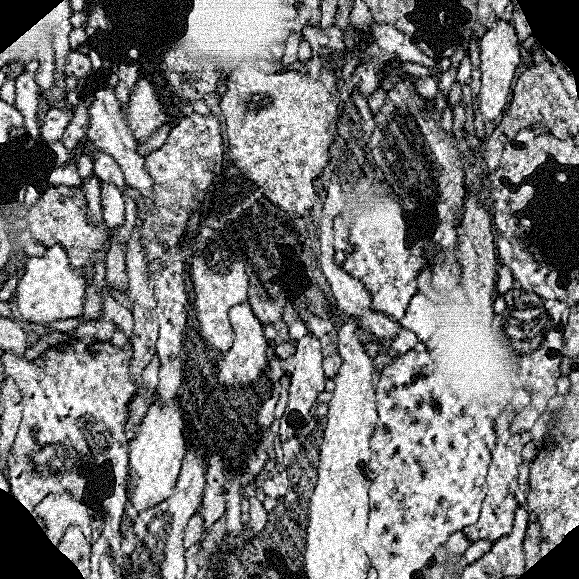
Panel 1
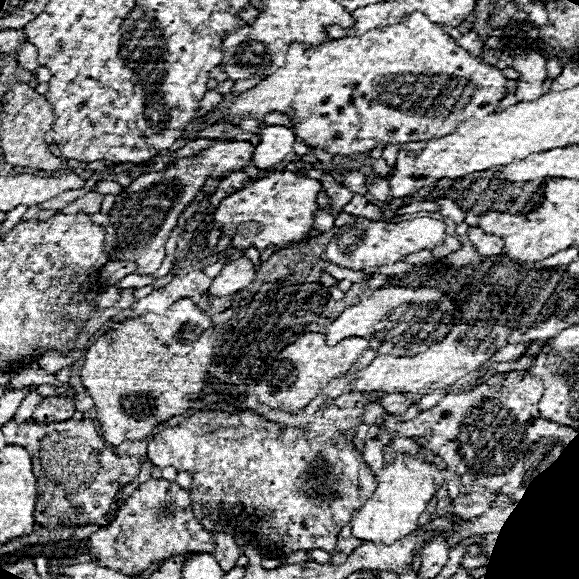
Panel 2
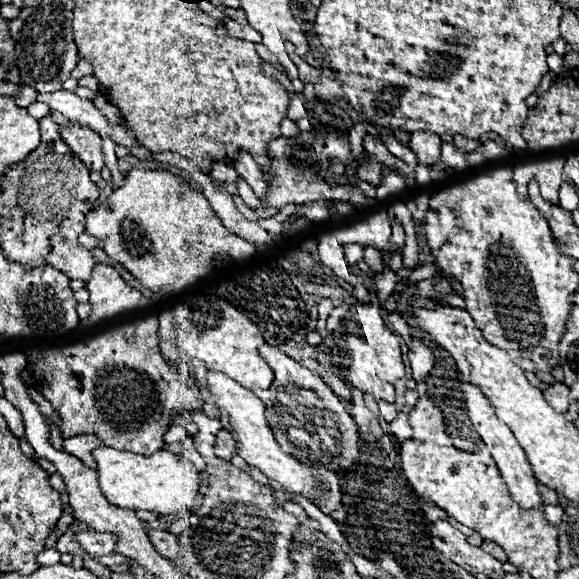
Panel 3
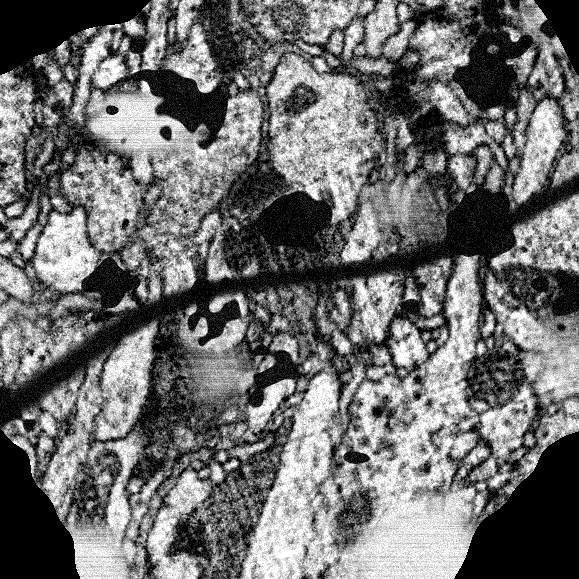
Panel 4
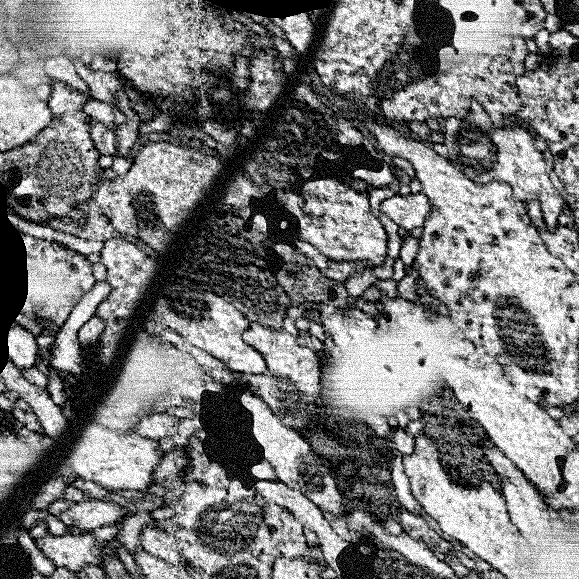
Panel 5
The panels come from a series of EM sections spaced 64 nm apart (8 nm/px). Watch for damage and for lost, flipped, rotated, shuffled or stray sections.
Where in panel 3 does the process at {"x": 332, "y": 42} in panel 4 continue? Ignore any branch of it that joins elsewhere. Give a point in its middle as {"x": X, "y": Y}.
{"x": 87, "y": 145}

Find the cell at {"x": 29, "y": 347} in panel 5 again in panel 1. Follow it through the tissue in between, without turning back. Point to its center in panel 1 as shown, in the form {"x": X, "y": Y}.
{"x": 55, "y": 121}

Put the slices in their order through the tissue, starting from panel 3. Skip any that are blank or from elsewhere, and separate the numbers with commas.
3, 2, 5, 4, 1

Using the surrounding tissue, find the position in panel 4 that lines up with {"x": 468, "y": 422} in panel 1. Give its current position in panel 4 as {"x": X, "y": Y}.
{"x": 429, "y": 457}

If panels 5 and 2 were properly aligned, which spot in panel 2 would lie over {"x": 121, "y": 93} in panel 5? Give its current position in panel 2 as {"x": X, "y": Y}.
{"x": 27, "y": 372}

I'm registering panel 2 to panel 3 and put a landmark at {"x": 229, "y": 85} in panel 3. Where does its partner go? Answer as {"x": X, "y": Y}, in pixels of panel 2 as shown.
{"x": 49, "y": 255}

